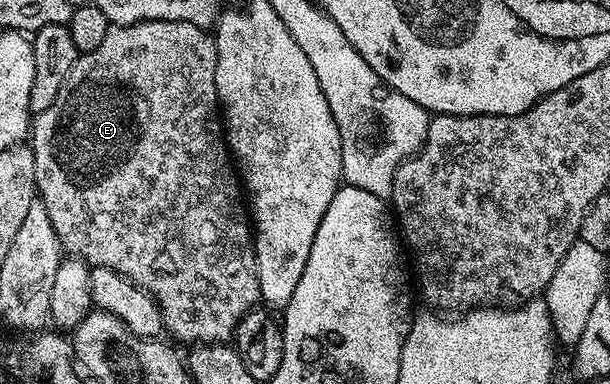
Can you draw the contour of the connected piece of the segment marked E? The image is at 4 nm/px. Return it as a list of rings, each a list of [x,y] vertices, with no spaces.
[[[148,19],[142,23],[132,23],[126,27],[110,26],[107,37],[99,44],[99,49],[91,49],[86,55],[78,54],[71,73],[67,73],[67,81],[59,89],[59,97],[48,109],[36,112],[31,123],[31,146],[35,157],[35,191],[39,196],[39,202],[47,209],[47,217],[51,217],[51,225],[55,225],[55,233],[61,242],[62,252],[66,256],[83,259],[90,267],[110,267],[115,269],[124,279],[130,279],[137,287],[142,287],[153,296],[153,300],[161,310],[161,321],[166,332],[170,331],[177,339],[182,339],[188,345],[200,345],[202,343],[228,344],[234,338],[239,321],[245,314],[254,310],[261,303],[261,290],[259,289],[259,277],[255,265],[255,253],[253,252],[253,233],[251,230],[251,215],[247,210],[246,200],[243,198],[243,184],[239,178],[239,172],[231,158],[229,144],[223,134],[223,115],[217,102],[217,90],[215,89],[215,65],[217,64],[217,40],[206,28],[199,25],[191,25],[191,21],[167,21],[166,19]]]

